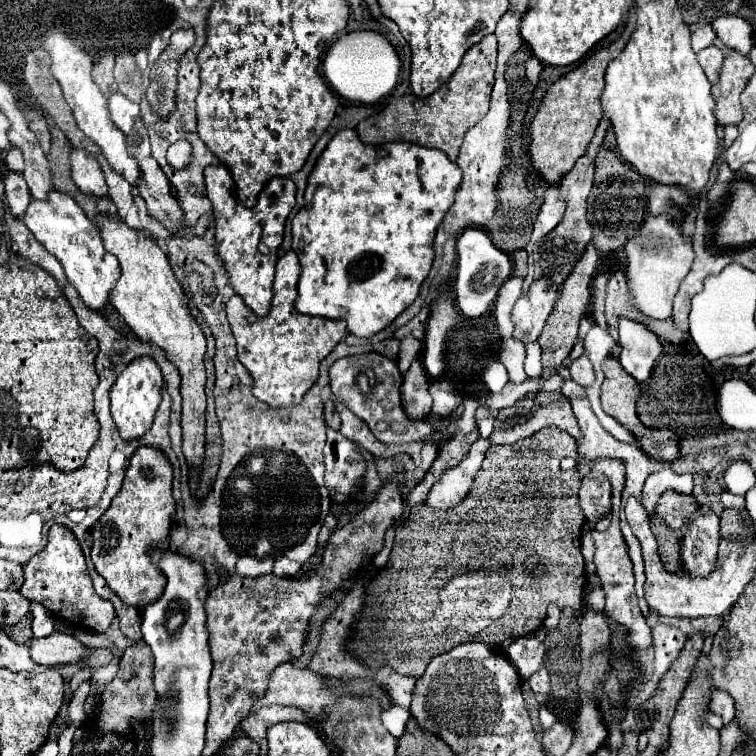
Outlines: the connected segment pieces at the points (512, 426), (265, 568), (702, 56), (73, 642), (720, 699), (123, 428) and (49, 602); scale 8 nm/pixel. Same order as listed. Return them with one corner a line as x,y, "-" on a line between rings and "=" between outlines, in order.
539,391
535,395
527,395
523,399
519,399
515,405
505,407
499,411
497,419
495,419
495,429
491,433
491,441
493,445
509,445
509,443
517,443
537,431
541,431
543,427
557,427
565,433
569,433
571,437
579,439
581,431
577,425
577,419
573,417
571,405
569,401
561,395
561,393
549,393
549,391
=
245,555
237,561
235,573
241,577
259,577
259,575
271,573
271,569
273,569
273,559
255,559
=
709,45
709,47
705,47
703,51
697,53
697,61
701,63
707,79
711,83
715,83
719,79
719,69
723,65
723,53
721,53
721,49
717,49
715,45
=
53,633
43,639
31,639
31,657
41,665
79,663
89,657
89,647
65,633
=
715,689
713,691
713,697
711,697
711,713
719,715
723,719
723,725
731,723
735,719
735,705
733,705
733,699
729,697
729,693
721,691
721,689
=
139,357
131,361
127,369
117,377
109,393
109,401
111,401
109,411
117,425
119,435
125,441
133,441
151,429
155,411
159,409
159,403
161,403
161,387
163,387
161,369
155,361
149,361
149,357
=
53,525
49,529
49,533
51,535
47,541
47,547
41,553
33,555
29,559
29,563
23,565
25,581
19,591
27,599
41,603
49,613
63,617
63,619
79,625
81,629
105,633
107,627
111,625
111,621
115,619
115,609
109,601
105,601
103,597
99,597
95,593
83,551
77,543
73,531
67,529
65,525

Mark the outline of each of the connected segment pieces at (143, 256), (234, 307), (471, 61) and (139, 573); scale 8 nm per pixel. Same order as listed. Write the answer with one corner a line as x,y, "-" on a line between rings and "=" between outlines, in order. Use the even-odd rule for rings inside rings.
97,215
97,227
101,231
101,237
105,241
105,249
113,253
119,259
121,265
121,277
117,285
111,291
111,303
119,311
119,315
125,319
125,323
133,329
133,333
143,343
157,345
165,357
179,369
181,375
181,397
183,397
183,415
181,415
181,427
183,427
183,453
187,457
187,463
191,465
191,471
199,471
205,459
205,335
195,317
191,315
189,303
185,299
181,283
175,279
173,269
165,257
165,253
157,247
153,239
147,239
141,231
135,231
127,227
123,221
115,221
107,215
=
287,251
279,257
275,269
275,295
267,317
257,317
245,305
239,295
227,301
227,317
237,339
237,359
253,377
253,395
263,403
295,405
311,389
319,377
319,363
335,349
347,335
347,323
343,319
321,319
313,315
301,315
295,311
297,281
301,275
299,259
295,251
=
487,35
481,43
473,45
451,79
441,85
433,95
419,99
413,93
407,93
399,99
393,99
381,113
363,119
357,125
357,133
363,143
381,145
389,141
409,141
423,147
441,149
451,161
457,161
463,135
469,127
479,123
489,111
489,99
493,89
493,73
497,59
497,37
=
139,447
129,459
119,495
93,527
91,559
97,573
121,597
121,601
137,609
153,603
165,589
165,575
151,561
151,553
169,537
171,517
175,513
171,481
173,467
167,457
155,447

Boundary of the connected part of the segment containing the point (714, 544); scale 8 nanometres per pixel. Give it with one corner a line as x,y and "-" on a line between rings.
707,511
689,523
681,541
681,559
689,575
707,577
715,569
719,541
719,517
713,511

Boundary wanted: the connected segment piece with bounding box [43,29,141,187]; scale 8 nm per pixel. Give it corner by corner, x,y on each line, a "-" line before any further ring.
51,29
51,31
47,31
47,33
43,35
43,47
45,47
45,51
51,55
51,73
53,73
53,77
59,81
59,85
61,85
61,89
63,89
63,97
65,97
65,101
69,103
69,107
73,109
73,115
75,115
75,119
77,119
79,129
81,129
91,141
95,141
95,143
101,147
101,151
103,151
107,163
109,163
109,167
111,167
115,173
123,175
123,177
129,181
129,185
137,187
137,181
139,181
139,177
141,177
141,173
139,173
141,169
139,169
139,165
137,165
137,159
127,153
125,135
113,125
113,121
111,121
111,117
109,117
107,97
99,91
99,87
97,87
95,81
91,79
93,59
91,59
83,49
79,49
79,47
73,43
73,39
69,39
69,37
67,37
65,33
61,33
59,29

